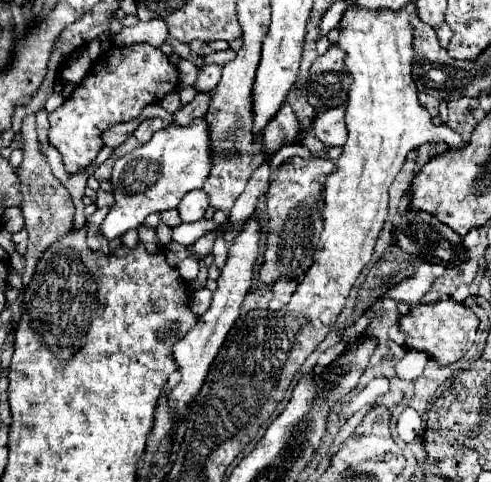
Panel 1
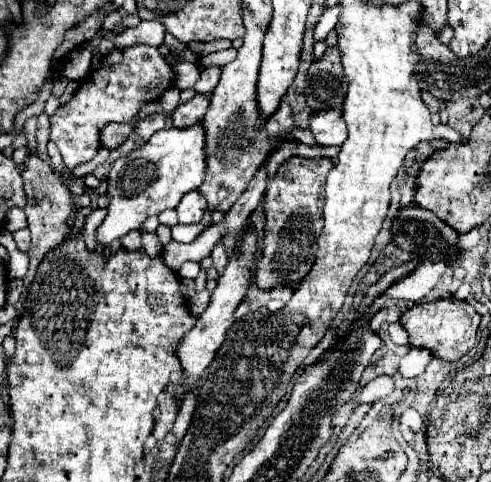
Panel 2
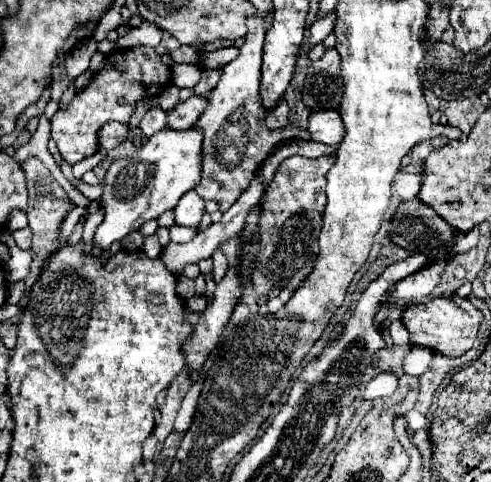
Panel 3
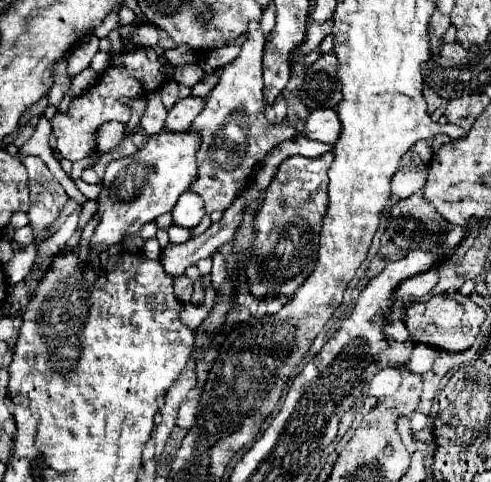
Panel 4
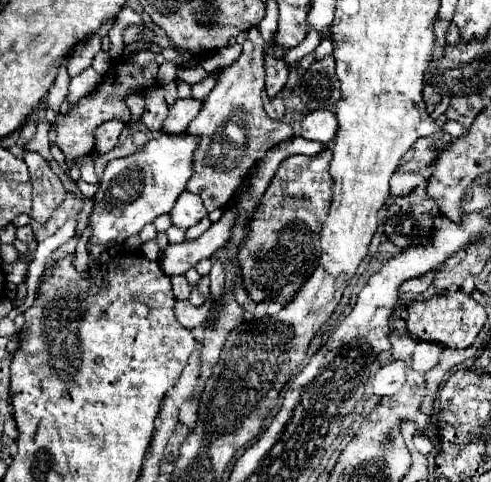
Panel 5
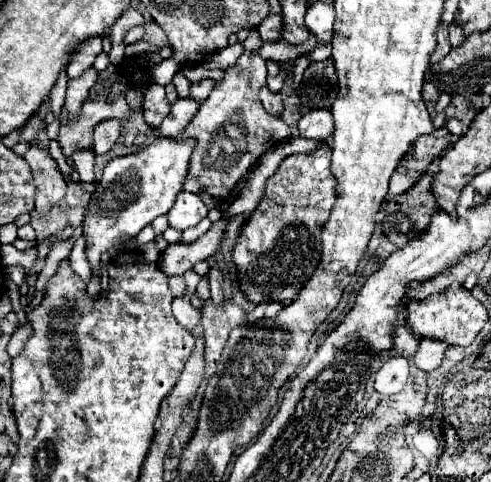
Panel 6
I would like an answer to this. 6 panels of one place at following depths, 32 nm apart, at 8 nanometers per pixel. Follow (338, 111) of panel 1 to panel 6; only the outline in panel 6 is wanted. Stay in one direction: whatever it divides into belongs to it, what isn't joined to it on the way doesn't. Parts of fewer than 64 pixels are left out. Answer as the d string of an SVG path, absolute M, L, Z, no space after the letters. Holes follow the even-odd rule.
M310 110L298 120L298 132L302 138L326 142L332 136L332 114L328 110Z

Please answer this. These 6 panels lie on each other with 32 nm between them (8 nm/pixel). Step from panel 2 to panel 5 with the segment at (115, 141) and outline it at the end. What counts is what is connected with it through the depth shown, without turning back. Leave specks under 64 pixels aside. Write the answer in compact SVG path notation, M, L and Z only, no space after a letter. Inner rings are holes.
M108 120L108 124L102 124L96 128L94 132L94 150L96 154L104 154L104 152L110 152L116 144L118 144L118 138L120 138L120 132L122 132L122 122L120 120Z

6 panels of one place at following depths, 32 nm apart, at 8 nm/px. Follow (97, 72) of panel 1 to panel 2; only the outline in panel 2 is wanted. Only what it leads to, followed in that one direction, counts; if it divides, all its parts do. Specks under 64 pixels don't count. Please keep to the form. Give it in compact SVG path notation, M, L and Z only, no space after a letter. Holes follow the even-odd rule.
M138 44L102 56L102 68L92 70L72 100L50 116L50 140L56 142L66 168L74 170L80 162L96 156L100 150L98 134L108 122L130 122L144 102L158 100L170 86L174 86L172 66L152 46ZM146 76L150 76L150 80Z

